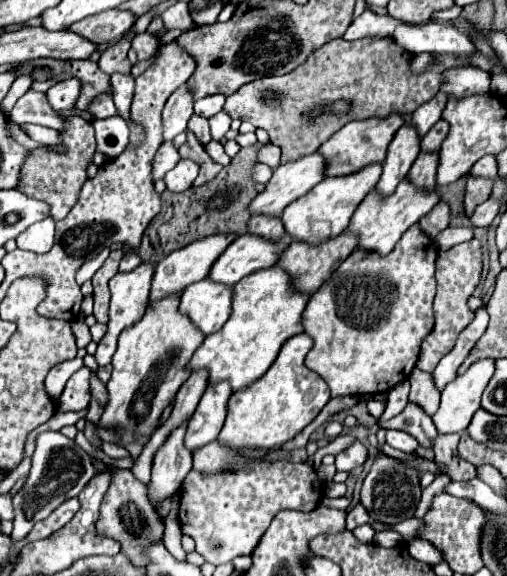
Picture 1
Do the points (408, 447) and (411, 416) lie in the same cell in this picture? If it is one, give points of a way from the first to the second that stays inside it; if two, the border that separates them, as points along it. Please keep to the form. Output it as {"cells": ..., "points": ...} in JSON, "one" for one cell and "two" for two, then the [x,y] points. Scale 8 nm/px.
{"cells":"two","points":[[385,431],[388,429],[407,431],[410,435],[412,435],[413,438],[417,439],[417,442],[419,444]]}

